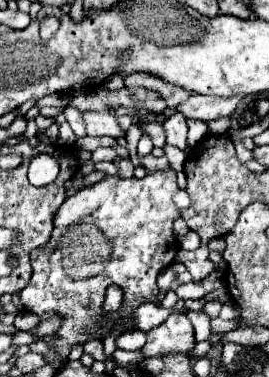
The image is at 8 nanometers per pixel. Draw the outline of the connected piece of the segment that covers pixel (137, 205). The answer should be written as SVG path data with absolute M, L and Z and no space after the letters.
M155 171L143 179L105 177L73 193L59 207L49 243L30 253L33 275L19 297L27 311L37 315L55 311L63 317L63 325L57 331L59 341L53 345L61 361L67 359L75 343L85 343L87 337L103 339L117 323L101 315L101 303L109 283L123 289L121 319L129 319L141 303L157 301L157 273L169 267L179 251L173 235L173 221L179 217L179 209L173 203L177 191L175 171Z

